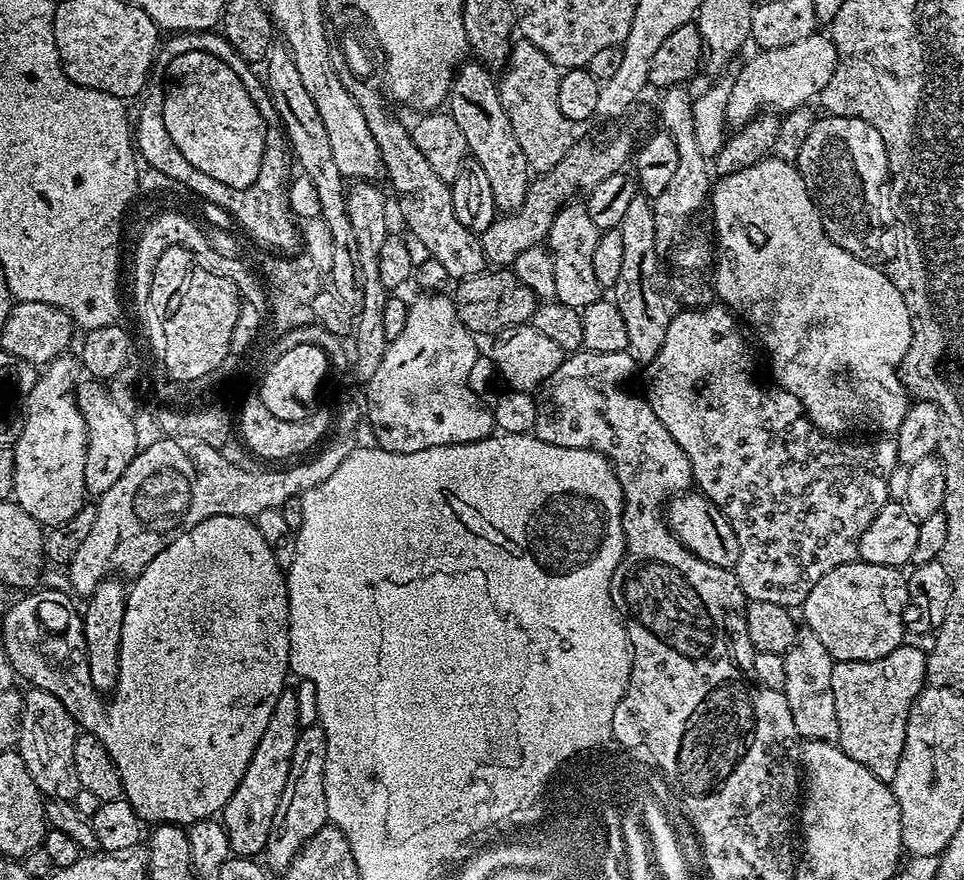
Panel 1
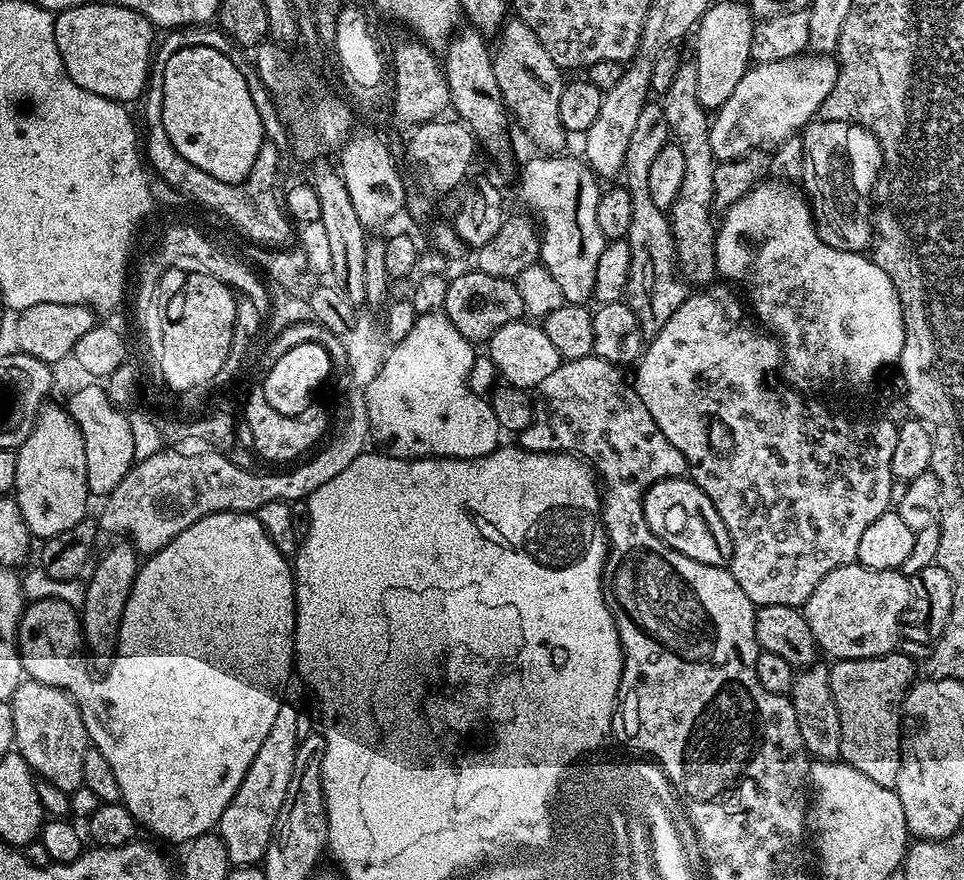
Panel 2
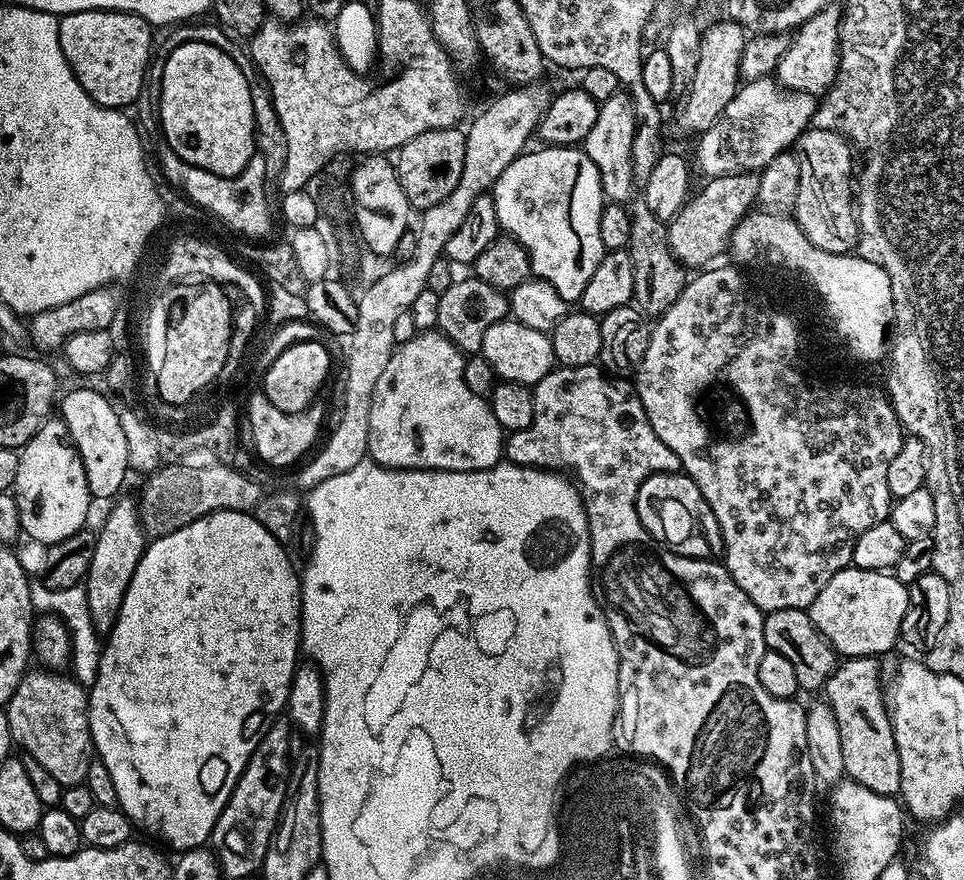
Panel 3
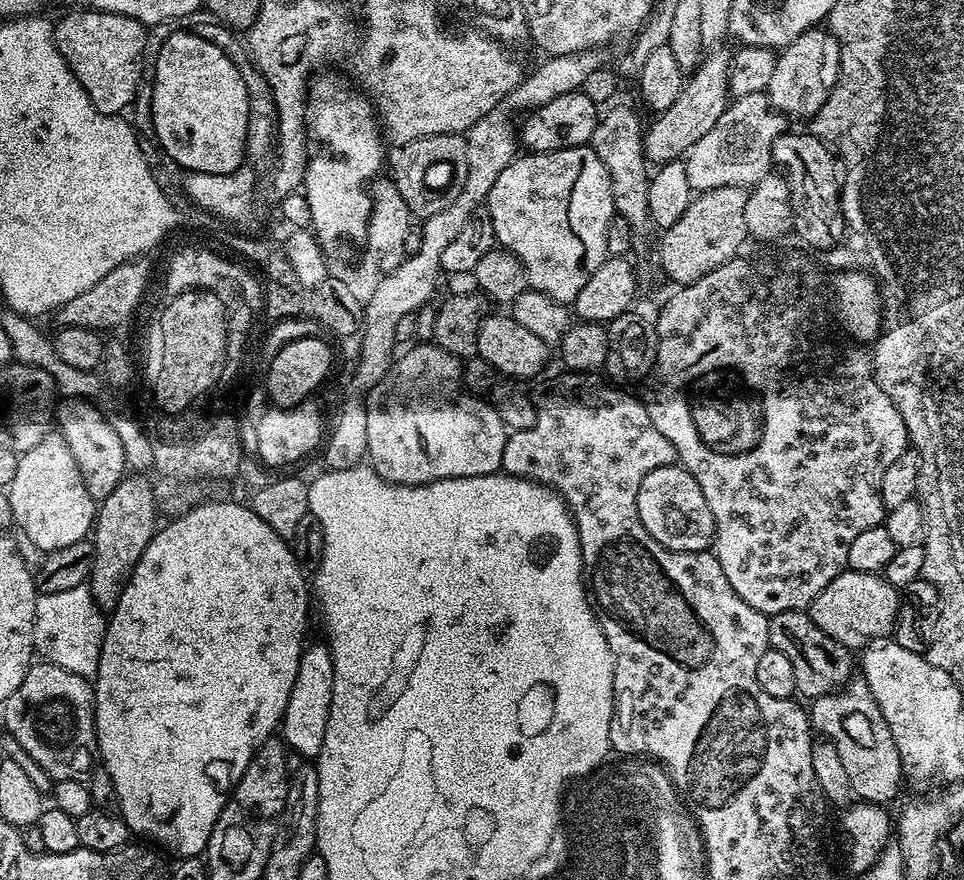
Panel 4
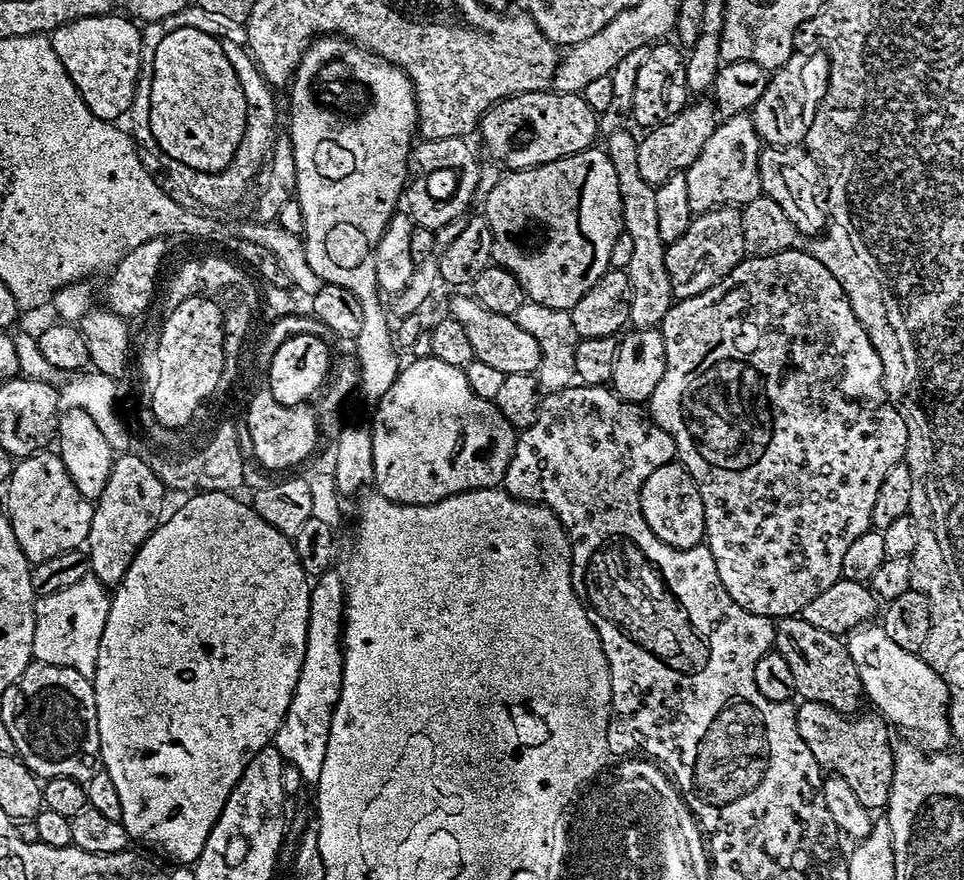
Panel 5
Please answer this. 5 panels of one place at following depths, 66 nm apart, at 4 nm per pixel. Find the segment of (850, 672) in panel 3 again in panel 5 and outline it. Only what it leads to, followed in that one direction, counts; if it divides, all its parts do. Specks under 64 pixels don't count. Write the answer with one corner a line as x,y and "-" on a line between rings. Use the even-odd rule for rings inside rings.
813,700
803,701
796,708
798,732
802,734
802,740
806,742
806,746
810,746
810,754
814,754
821,769
846,778
846,782
850,782
850,790
854,790
854,794
858,794
858,802
862,802
862,806
866,806
870,810
877,810
876,808
884,810
887,809
892,786
894,744
893,741
888,741
889,725
879,715
864,715
860,714
855,718
849,718
845,713
835,712
830,706
819,704

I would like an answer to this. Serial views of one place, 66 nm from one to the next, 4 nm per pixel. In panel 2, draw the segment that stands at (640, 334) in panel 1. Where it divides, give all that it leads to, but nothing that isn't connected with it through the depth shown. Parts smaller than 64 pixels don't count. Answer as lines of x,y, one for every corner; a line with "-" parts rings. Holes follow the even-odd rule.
663,103
644,104
634,131
630,133
630,142
626,145
622,180
632,199
630,206
633,207
630,230
626,237
630,246
630,278
626,289
626,303
634,312
641,332
648,338
655,336
658,330
662,330
662,326
666,326
666,322
670,322
670,314
674,314
674,310
678,310
678,306
682,306
684,299
690,295
690,288
677,269
669,213
657,206
654,198
650,198
650,165
662,146
669,142
670,133

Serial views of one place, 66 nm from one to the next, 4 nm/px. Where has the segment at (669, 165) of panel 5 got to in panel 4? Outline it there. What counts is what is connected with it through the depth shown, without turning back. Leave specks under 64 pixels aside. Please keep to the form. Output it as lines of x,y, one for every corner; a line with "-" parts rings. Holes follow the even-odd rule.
721,46
709,51
697,66
696,71
687,77
686,83
680,89
678,98
670,104
666,111
655,117
656,121
652,125
647,125
644,134
644,155
653,165
669,164
672,160
681,159
699,142
704,134
709,133
714,128
718,118
722,117
722,112
726,110
730,103
728,67
731,66
732,56
726,49
727,47

